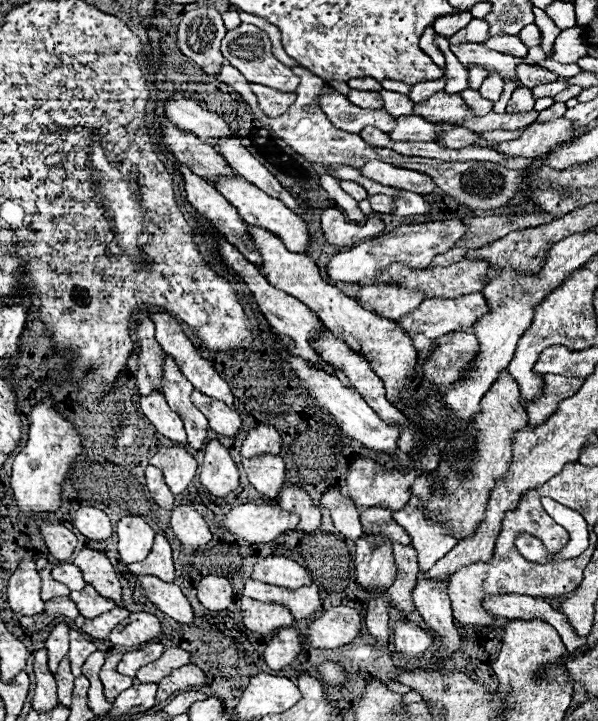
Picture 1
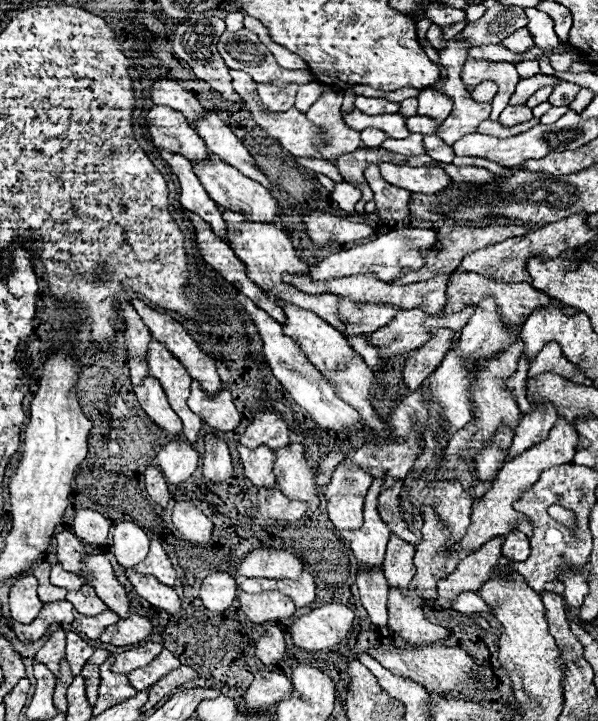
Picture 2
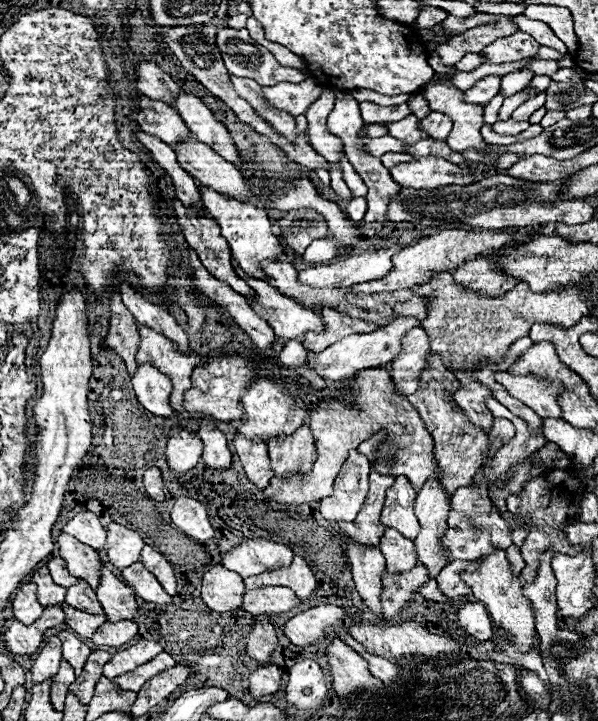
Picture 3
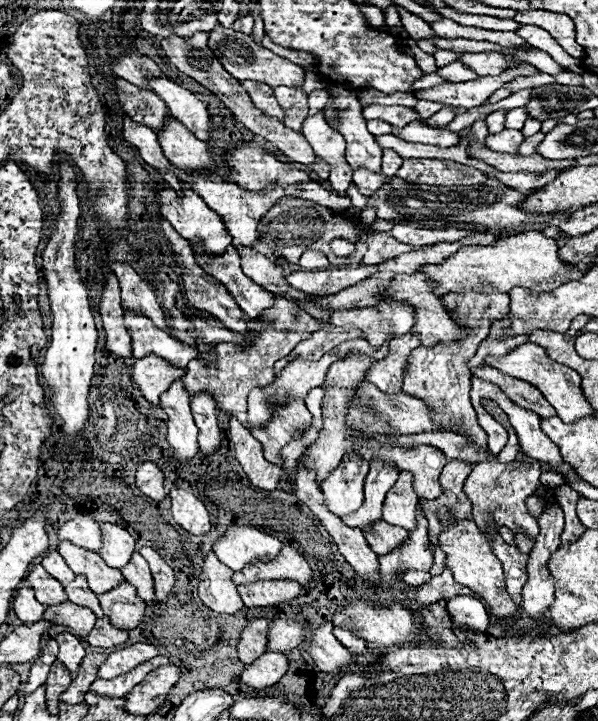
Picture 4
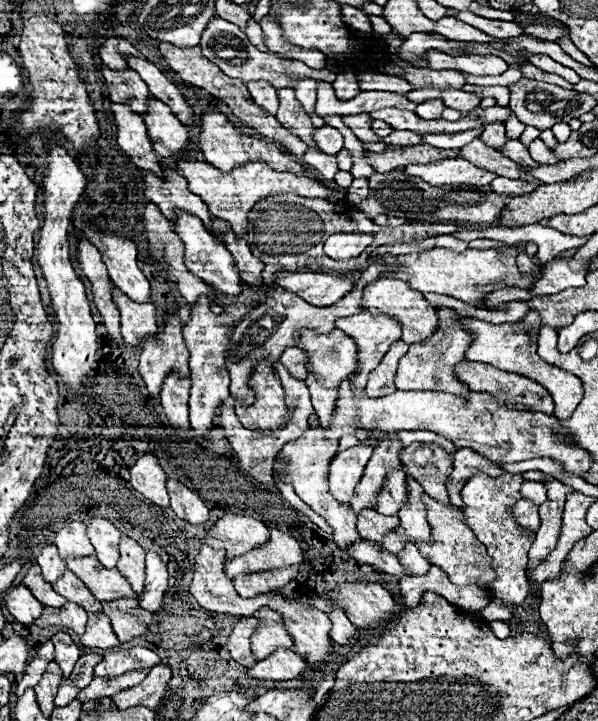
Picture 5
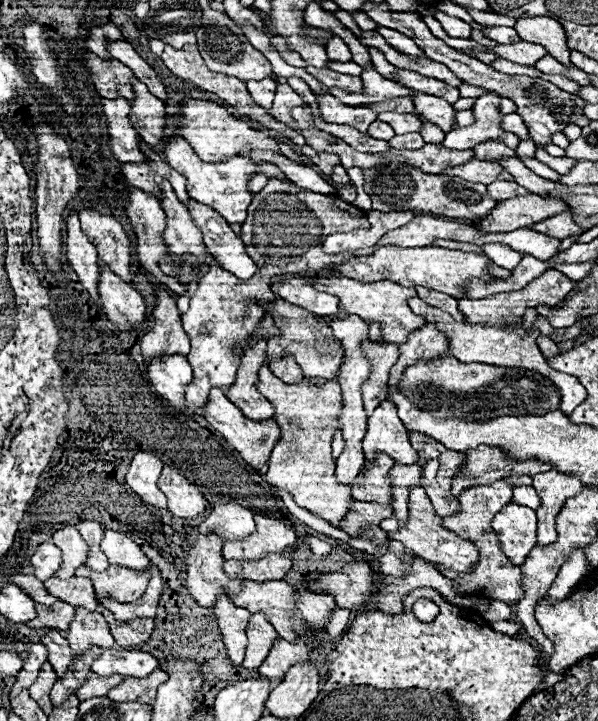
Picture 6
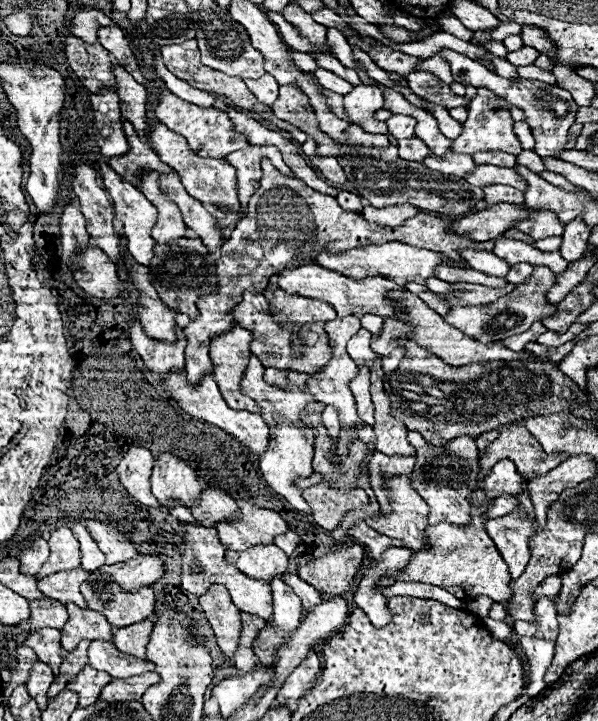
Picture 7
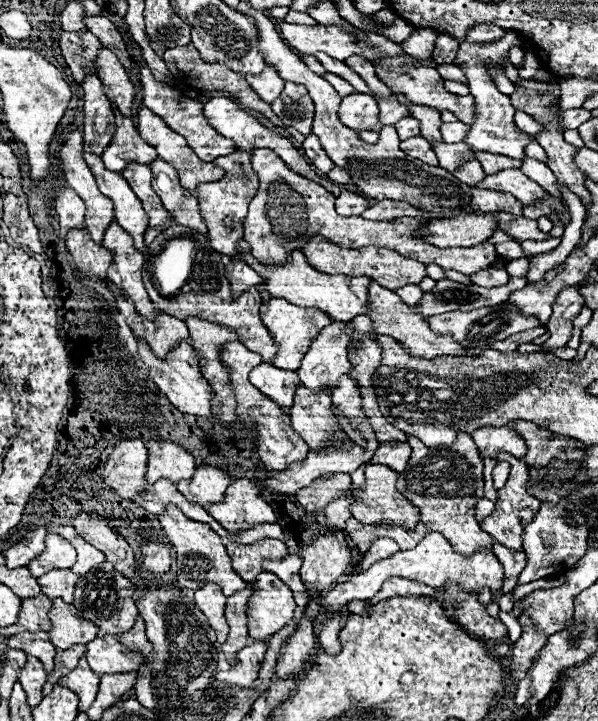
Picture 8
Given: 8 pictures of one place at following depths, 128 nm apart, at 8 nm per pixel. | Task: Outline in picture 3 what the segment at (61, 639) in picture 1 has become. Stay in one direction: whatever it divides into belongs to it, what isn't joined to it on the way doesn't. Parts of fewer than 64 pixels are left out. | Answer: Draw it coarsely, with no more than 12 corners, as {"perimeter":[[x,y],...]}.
{"perimeter":[[52,636],[32,664],[32,682],[56,676],[62,642]]}

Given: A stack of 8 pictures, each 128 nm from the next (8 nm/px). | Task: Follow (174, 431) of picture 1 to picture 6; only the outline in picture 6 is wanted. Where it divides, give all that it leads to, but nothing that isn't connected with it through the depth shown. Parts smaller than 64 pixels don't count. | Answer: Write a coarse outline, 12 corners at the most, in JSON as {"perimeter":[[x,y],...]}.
{"perimeter":[[156,288],[154,324],[140,342],[146,366],[190,344],[176,300]]}

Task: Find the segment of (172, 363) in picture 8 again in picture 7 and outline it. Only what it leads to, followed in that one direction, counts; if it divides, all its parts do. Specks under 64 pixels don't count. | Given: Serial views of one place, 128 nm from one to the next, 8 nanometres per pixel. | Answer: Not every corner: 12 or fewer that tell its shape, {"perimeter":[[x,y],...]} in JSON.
{"perimeter":[[184,372],[164,380],[186,414],[226,430],[260,456],[270,430],[260,414],[232,410],[218,384]]}

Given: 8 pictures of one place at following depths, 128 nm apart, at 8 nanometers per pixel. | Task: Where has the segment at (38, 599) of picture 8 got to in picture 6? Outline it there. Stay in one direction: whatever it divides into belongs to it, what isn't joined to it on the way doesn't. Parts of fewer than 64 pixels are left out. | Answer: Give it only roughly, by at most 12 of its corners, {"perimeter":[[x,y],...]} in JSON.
{"perimeter":[[36,603],[30,628],[68,630],[76,616],[72,604]]}

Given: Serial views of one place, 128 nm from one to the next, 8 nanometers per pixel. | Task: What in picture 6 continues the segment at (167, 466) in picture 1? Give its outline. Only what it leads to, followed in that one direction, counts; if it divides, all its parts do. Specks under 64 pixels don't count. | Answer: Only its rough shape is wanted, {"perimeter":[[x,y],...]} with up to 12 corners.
{"perimeter":[[184,356],[154,358],[148,378],[158,396],[186,410],[192,366]]}

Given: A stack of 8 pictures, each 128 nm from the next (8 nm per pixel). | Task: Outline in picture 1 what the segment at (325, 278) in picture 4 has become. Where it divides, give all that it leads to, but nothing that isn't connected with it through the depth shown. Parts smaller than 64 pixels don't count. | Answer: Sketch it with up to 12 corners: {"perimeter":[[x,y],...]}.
{"perimeter":[[400,226],[336,254],[336,282],[372,280],[392,262],[428,268],[468,226]]}

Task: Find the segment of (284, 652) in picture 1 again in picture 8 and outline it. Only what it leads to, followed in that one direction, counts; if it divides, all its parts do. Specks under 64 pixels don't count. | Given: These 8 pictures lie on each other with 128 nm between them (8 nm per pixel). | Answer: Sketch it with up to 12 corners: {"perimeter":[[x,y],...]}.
{"perimeter":[[206,584],[194,596],[220,644],[228,638],[226,596],[218,584]]}

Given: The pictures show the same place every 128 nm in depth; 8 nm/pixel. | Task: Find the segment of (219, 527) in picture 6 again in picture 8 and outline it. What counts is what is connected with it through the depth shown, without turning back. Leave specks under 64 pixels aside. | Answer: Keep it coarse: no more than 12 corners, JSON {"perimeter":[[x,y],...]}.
{"perimeter":[[198,466],[178,490],[206,508],[224,500],[230,476],[212,466]]}

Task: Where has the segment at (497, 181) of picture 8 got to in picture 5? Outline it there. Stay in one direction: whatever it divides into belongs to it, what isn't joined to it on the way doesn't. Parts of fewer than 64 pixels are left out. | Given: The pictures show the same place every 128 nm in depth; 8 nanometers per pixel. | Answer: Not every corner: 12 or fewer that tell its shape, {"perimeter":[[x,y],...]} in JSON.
{"perimeter":[[460,158],[410,164],[432,186],[484,186],[496,176]]}

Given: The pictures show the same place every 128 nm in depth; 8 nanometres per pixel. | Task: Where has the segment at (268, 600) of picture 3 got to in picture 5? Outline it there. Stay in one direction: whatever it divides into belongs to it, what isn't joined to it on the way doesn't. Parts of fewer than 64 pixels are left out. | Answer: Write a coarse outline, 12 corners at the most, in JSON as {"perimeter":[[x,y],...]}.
{"perimeter":[[296,566],[234,578],[240,598],[282,590]]}

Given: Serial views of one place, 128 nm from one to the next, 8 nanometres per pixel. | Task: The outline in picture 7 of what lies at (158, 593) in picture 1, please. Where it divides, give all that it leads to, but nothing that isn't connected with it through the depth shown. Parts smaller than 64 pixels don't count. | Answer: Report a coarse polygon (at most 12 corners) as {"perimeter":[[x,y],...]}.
{"perimeter":[[84,520],[106,564],[138,556],[134,544],[116,528]]}

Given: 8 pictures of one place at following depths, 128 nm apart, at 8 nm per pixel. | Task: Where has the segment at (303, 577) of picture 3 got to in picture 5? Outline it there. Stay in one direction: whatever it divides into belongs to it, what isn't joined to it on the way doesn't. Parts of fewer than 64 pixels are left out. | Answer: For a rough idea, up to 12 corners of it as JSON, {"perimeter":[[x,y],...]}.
{"perimeter":[[286,532],[226,562],[228,578],[300,566],[302,550]]}

